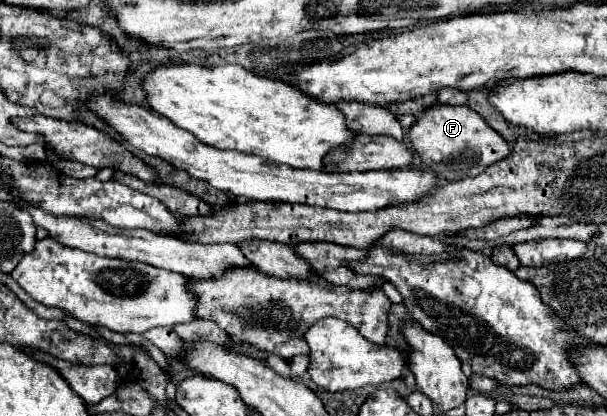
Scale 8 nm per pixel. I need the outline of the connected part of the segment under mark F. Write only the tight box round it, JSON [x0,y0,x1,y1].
[408,105,510,181]

